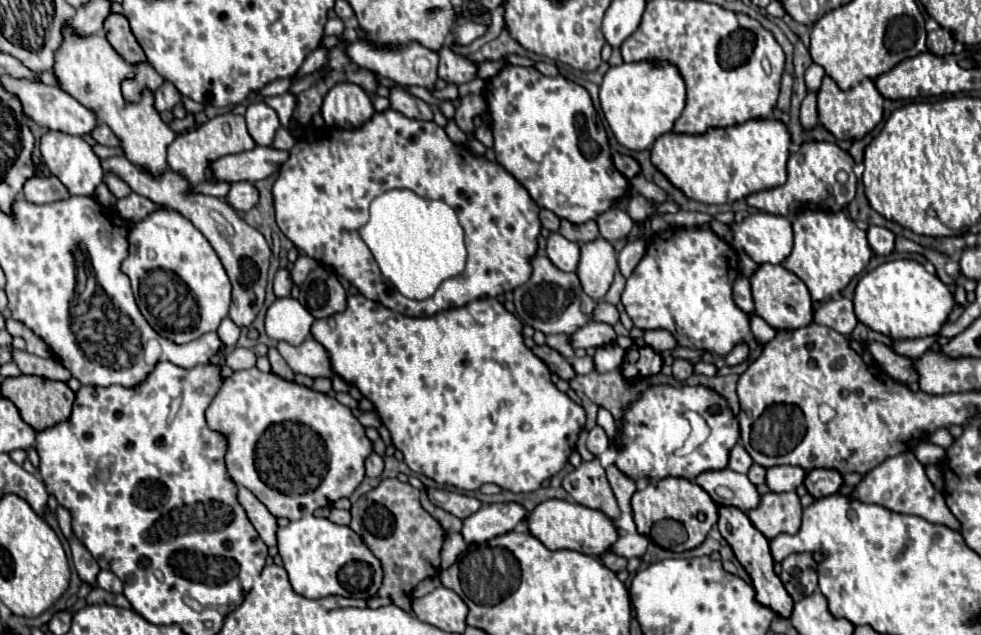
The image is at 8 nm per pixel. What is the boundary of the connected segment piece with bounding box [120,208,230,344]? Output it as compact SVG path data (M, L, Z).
M158 208L134 224L128 234L128 244L128 258L122 262L120 270L130 278L136 302L152 326L160 322L158 316L166 308L164 290L180 290L180 284L184 284L198 306L196 334L176 334L174 340L178 344L190 342L218 328L220 320L226 318L230 308L230 280L210 242L194 228L188 218L176 210Z

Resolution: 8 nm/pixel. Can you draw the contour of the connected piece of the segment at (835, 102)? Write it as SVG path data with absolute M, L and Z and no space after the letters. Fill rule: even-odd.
M824 76L822 86L818 90L818 116L822 126L840 140L864 138L882 120L882 102L884 102L882 94L876 90L874 82L868 78L862 80L856 88L844 92L838 88L838 84L830 76Z

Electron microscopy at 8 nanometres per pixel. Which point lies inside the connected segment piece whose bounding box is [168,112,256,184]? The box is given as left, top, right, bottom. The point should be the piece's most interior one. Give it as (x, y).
(226, 134)

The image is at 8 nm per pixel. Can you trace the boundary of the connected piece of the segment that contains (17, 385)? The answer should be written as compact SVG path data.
M18 376L18 378L4 378L4 390L2 396L12 400L16 408L20 410L20 416L26 424L30 424L36 432L52 428L64 420L70 418L72 414L72 404L76 400L76 394L64 384L64 382L54 382L48 378L36 378L36 376Z

